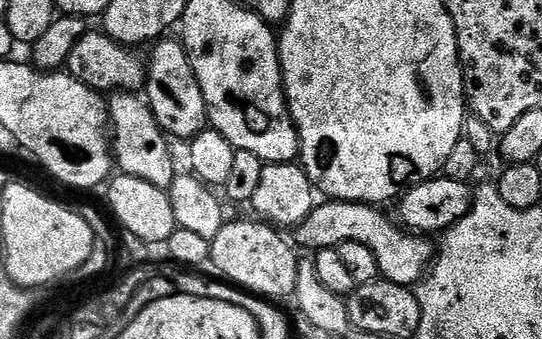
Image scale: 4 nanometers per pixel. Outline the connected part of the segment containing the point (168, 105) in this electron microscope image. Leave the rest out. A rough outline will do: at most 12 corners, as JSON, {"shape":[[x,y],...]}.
{"shape":[[160,40],[146,105],[165,135],[191,140],[208,122],[183,41]]}

